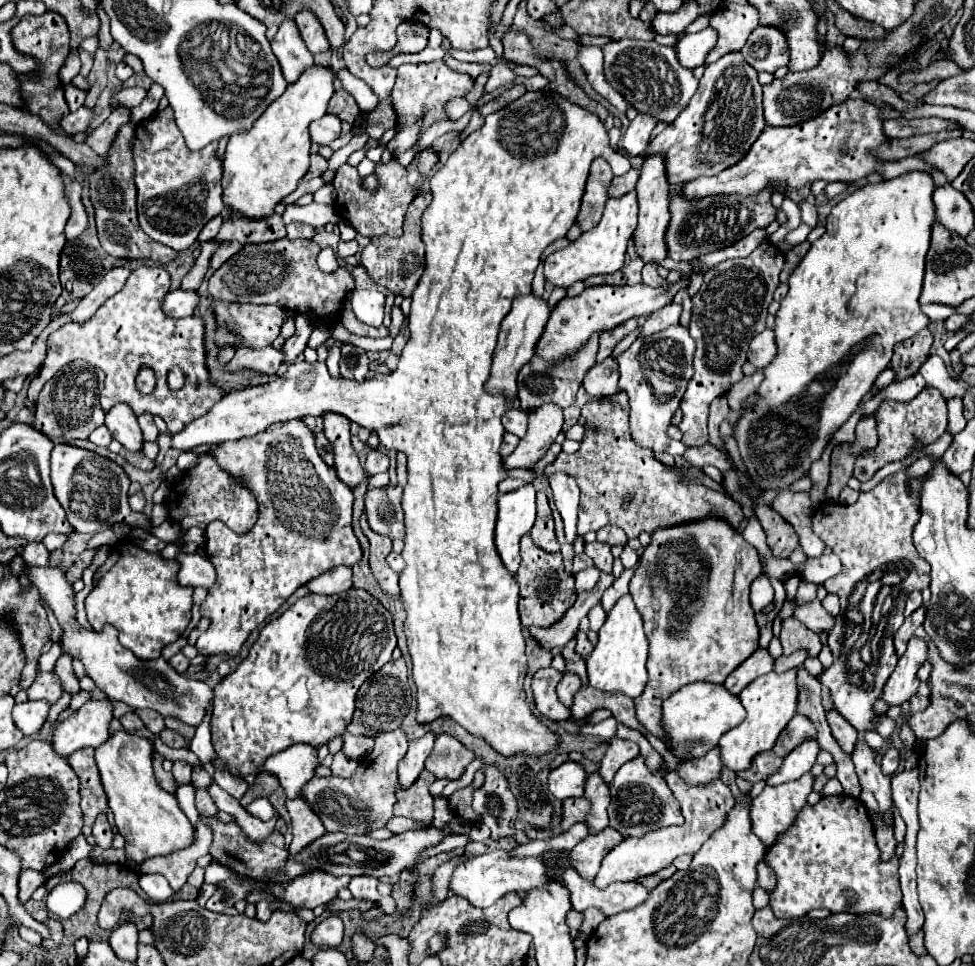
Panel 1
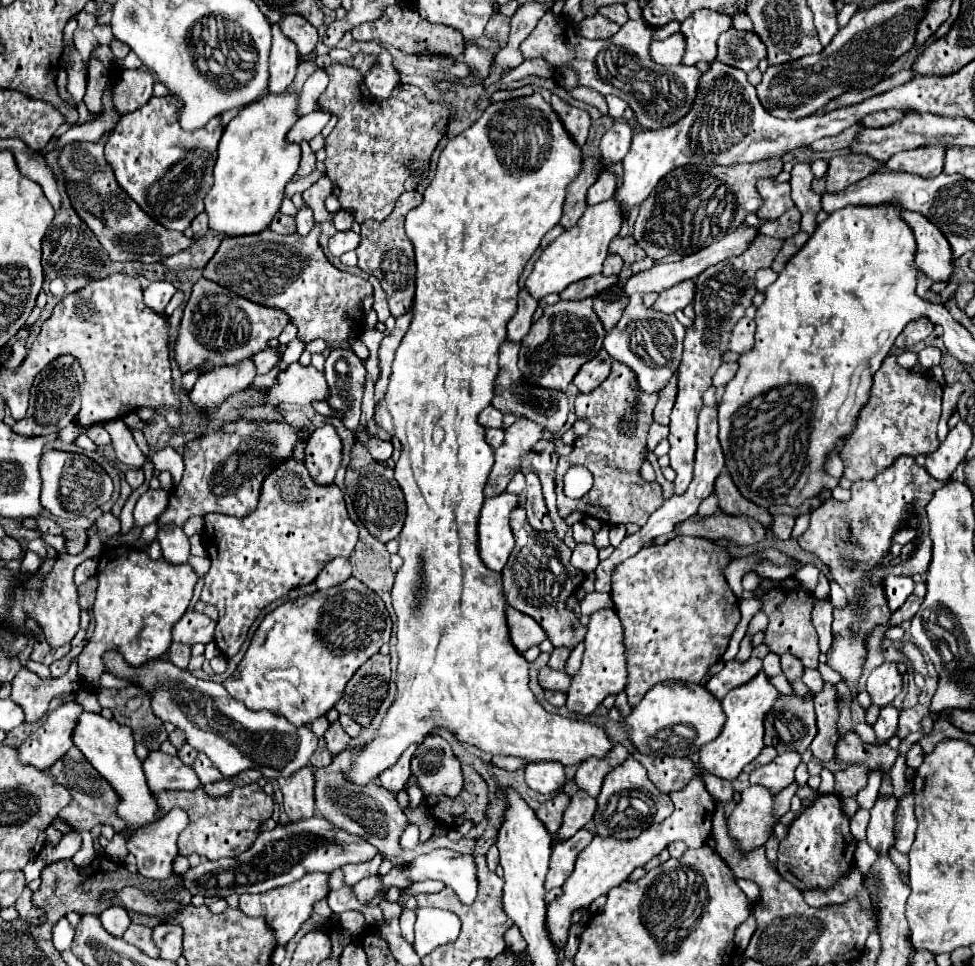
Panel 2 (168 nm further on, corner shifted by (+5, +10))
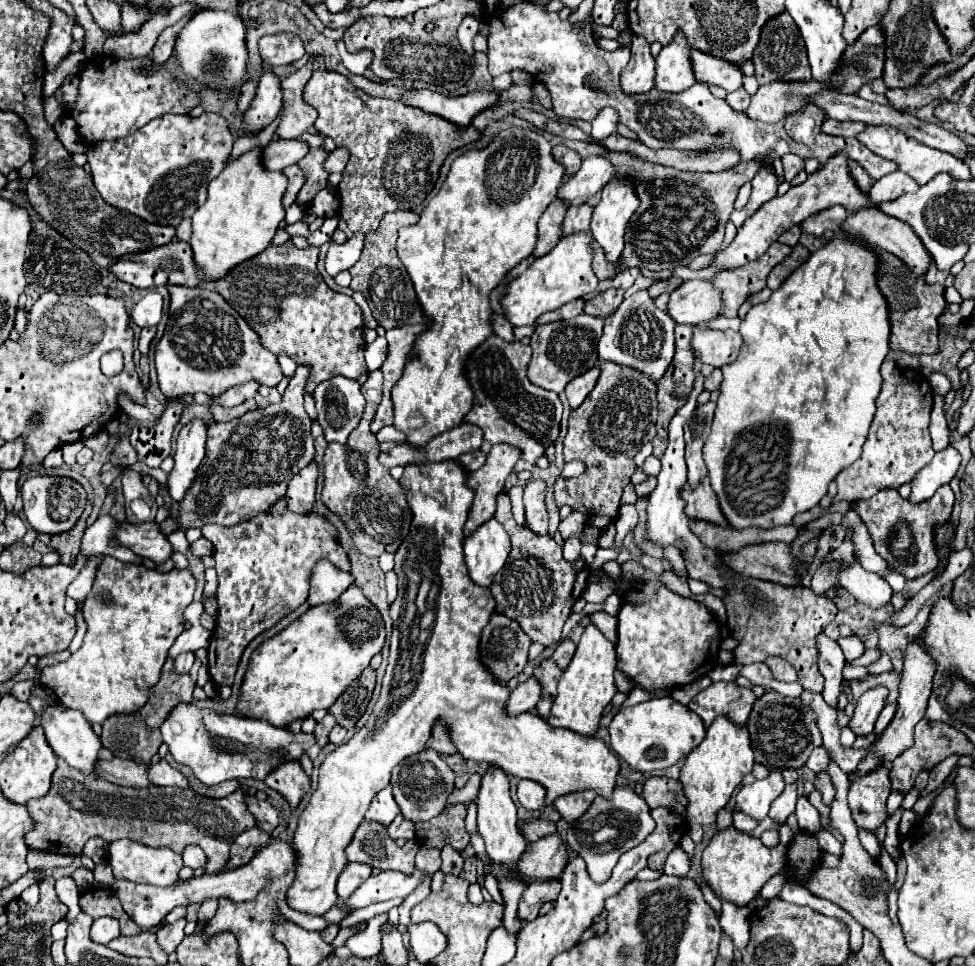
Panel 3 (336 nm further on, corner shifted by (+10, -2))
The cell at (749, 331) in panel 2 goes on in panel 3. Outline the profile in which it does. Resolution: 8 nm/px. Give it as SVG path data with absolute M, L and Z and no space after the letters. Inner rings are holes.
M698 329L690 339L694 357L712 367L722 367L736 361L742 347L742 335L738 331L716 331L716 329Z

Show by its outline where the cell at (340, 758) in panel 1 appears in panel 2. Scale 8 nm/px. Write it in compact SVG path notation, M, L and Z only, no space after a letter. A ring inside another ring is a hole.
M333 723L333 725L327 729L325 739L327 739L327 749L329 749L333 755L337 755L337 753L341 753L343 749L347 749L347 745L349 745L349 741L351 741L351 737L345 735L345 731L341 731L341 725L339 725L339 723Z

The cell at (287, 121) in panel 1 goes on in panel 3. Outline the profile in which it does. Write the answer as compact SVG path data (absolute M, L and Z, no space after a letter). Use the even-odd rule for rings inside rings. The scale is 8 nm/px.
M254 149L240 159L230 159L226 169L208 183L208 199L192 215L192 237L188 243L202 273L202 283L218 281L242 261L262 253L284 219L282 195L286 179L282 173L270 173L260 167L260 151Z

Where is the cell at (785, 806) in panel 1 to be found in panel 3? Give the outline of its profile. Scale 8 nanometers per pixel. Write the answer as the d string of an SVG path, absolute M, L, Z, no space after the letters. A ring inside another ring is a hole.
M728 827L712 837L702 853L702 877L720 901L732 901L738 907L748 905L764 883L786 865L784 847L764 847L760 839L750 837L734 827Z

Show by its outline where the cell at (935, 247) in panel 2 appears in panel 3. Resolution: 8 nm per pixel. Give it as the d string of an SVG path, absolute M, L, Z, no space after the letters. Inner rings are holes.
M838 151L836 155L832 155L816 173L808 175L808 179L804 183L790 187L786 195L766 201L750 219L746 219L744 227L738 229L738 235L732 241L732 245L728 245L728 249L718 253L712 263L720 265L722 269L734 269L748 261L754 261L760 255L764 255L764 251L778 239L778 235L788 231L792 225L800 225L810 215L830 209L834 205L842 205L848 211L848 217L842 223L844 233L858 237L860 241L864 239L868 245L878 245L880 249L900 255L900 259L904 259L904 263L908 263L908 267L912 267L912 271L916 271L916 275L926 273L928 265L932 263L932 255L928 255L928 251L924 251L924 247L922 247L918 235L912 231L912 227L908 227L900 219L894 219L894 217L882 213L874 203L870 203L868 195L858 189L856 181L852 179L852 175L848 171L848 155L844 155L844 151Z

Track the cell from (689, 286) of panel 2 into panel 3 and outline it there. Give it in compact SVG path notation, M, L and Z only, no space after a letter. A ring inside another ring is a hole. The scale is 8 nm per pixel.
M686 281L670 293L668 313L676 323L698 325L720 315L722 293L712 281Z

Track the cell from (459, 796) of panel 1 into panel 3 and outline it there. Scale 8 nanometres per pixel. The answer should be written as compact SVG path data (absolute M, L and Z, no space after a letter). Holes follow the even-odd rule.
M452 805L444 809L444 813L440 813L438 817L424 823L424 829L416 829L416 837L424 847L442 849L444 843L450 843L458 853L462 853L470 845L470 837L464 827L464 817L466 807Z

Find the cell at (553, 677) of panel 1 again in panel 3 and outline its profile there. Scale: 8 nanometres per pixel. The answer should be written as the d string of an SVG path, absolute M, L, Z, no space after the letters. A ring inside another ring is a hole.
M542 659L540 665L534 669L534 677L538 679L538 683L542 687L542 695L540 695L540 701L536 705L538 715L542 719L548 717L552 699L556 697L556 685L558 685L560 675L562 675L562 671L560 671L560 667L552 659Z

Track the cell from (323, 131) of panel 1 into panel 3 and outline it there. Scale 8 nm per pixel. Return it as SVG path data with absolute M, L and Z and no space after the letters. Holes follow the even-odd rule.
M292 139L292 141L272 141L262 149L262 167L266 171L282 171L288 165L298 163L308 151L308 145L300 139Z

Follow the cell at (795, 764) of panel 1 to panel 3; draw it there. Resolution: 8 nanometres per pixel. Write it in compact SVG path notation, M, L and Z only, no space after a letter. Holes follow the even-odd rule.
M778 771L770 773L762 781L754 781L750 785L744 785L736 795L736 807L734 811L740 811L756 821L762 821L768 817L770 803L782 793L784 779Z

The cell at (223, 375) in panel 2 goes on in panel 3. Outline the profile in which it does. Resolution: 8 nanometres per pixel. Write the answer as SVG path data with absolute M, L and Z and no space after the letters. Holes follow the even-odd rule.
M194 419L188 423L176 439L176 453L174 453L174 469L168 473L168 493L174 501L182 501L192 487L196 477L198 465L204 457L204 443L206 443L206 423Z

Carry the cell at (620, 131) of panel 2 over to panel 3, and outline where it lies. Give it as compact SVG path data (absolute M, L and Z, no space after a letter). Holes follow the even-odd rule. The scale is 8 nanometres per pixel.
M592 155L582 161L582 167L576 175L572 175L564 185L560 185L556 199L564 199L564 203L582 205L590 197L594 197L612 177L612 163L602 155Z

